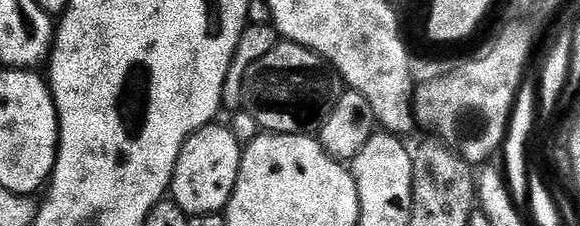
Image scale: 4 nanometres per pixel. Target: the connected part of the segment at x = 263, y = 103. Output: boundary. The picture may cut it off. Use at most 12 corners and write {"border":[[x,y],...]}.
{"border":[[278,42],[241,78],[262,132],[312,135],[333,108],[331,68]]}

